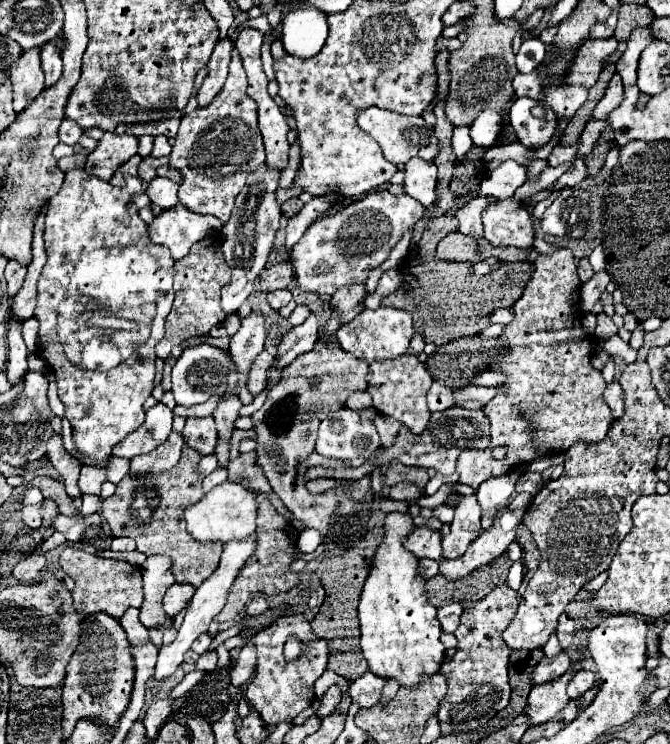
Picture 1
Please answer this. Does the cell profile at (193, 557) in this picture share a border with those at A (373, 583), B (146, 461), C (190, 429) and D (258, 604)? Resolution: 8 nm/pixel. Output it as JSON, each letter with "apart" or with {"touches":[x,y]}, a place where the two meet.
{"A":"apart","B":{"touches":[159,472]},"C":{"touches":[193,448]},"D":"apart"}

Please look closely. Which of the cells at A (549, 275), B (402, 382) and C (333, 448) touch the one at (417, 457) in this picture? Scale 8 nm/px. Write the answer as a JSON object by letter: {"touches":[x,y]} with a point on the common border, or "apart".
{"A":{"touches":[476,448]},"B":{"touches":[422,431]},"C":{"touches":[372,453]}}

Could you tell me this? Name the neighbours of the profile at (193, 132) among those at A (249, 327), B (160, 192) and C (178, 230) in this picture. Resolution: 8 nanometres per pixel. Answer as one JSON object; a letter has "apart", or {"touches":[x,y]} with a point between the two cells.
{"A":"apart","B":{"touches":[177,193]},"C":{"touches":[201,212]}}

